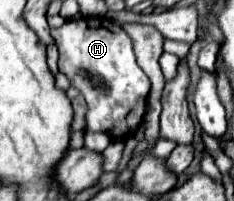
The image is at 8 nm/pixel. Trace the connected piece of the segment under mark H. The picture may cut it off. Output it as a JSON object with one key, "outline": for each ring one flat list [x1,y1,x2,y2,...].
{"outline":[[91,16,69,20,61,28,51,30,51,36,59,48,59,72,67,76,71,86,77,88,87,102,85,130,105,132,113,140,131,136,143,122,151,84,135,60,125,30,109,18]]}

